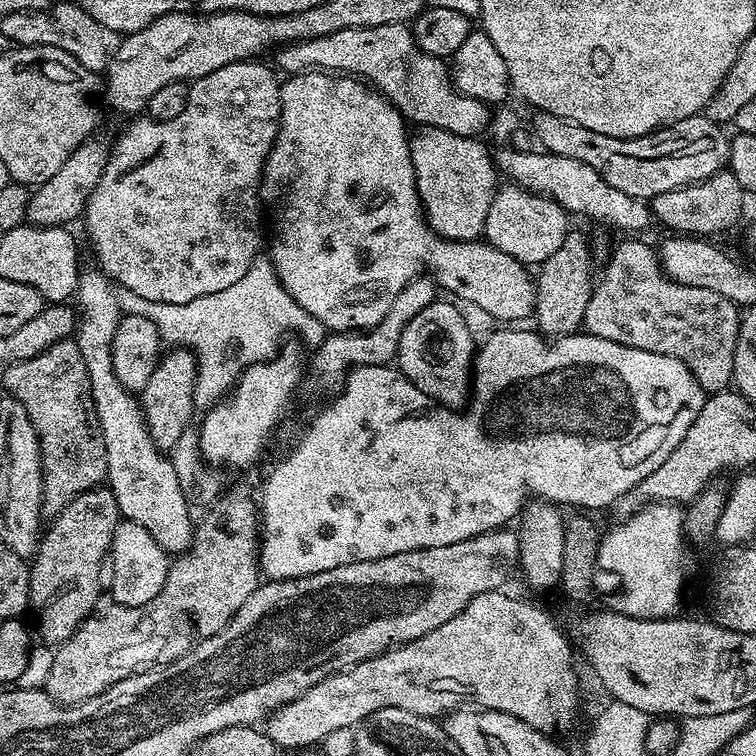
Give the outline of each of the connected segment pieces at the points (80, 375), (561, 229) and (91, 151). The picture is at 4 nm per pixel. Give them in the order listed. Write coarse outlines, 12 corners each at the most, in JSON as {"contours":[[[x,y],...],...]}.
{"contours":[[[75,339],[2,384],[40,435],[45,513],[107,481]],[[497,187],[483,239],[539,266],[570,231],[558,201]],[[83,140],[54,178],[29,195],[27,223],[71,225],[83,217],[110,151]]]}

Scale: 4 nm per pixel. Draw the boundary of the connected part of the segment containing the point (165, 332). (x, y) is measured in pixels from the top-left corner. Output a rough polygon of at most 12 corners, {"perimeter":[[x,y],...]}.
{"perimeter":[[257,258],[226,290],[181,304],[116,288],[165,345],[196,356],[194,402],[219,404],[291,332],[324,324]]}

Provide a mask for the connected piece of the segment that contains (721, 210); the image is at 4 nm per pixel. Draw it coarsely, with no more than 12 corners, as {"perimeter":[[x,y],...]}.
{"perimeter":[[722,171],[650,201],[672,234],[716,238],[744,212],[738,178]]}

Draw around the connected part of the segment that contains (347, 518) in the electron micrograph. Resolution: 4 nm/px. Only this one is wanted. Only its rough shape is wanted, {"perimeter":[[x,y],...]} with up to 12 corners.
{"perimeter":[[504,326],[470,403],[362,366],[258,496],[293,580],[609,508],[706,399]]}

